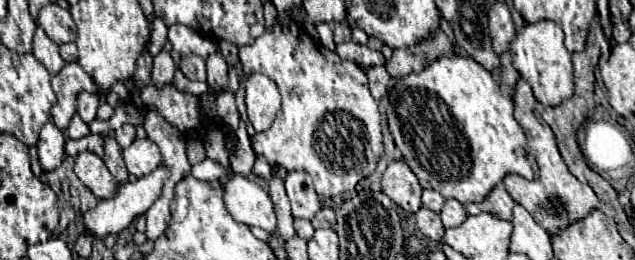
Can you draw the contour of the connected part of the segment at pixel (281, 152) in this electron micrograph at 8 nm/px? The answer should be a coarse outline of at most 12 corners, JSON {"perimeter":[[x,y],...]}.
{"perimeter":[[293,20],[239,48],[281,114],[253,150],[349,192],[383,156],[357,64]]}

